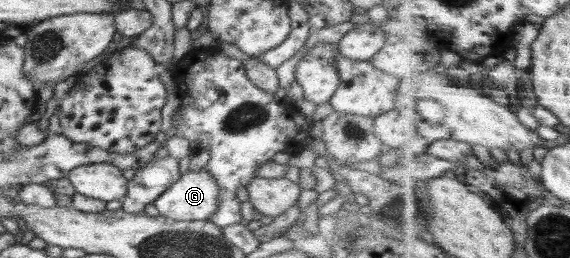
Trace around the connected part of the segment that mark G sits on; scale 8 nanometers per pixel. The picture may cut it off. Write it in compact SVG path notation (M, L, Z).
M206 168L189 169L153 204L164 217L176 221L202 221L217 211L218 194L218 182Z

